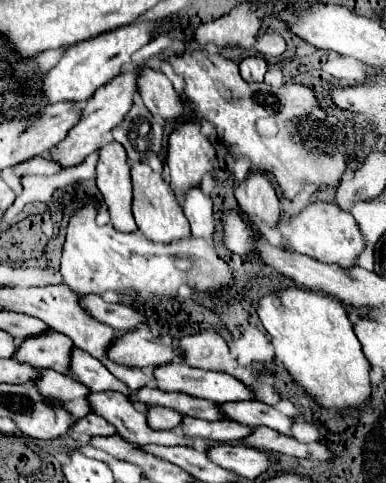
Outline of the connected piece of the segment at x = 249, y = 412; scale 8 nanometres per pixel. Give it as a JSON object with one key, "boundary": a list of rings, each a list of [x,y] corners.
{"boundary":[[[235,402],[235,404],[223,404],[223,412],[227,412],[227,416],[231,416],[231,420],[235,422],[243,422],[243,424],[251,424],[255,426],[267,426],[273,430],[279,430],[287,436],[291,436],[291,426],[293,426],[293,418],[281,414],[279,410],[275,410],[269,404],[263,402]]]}

